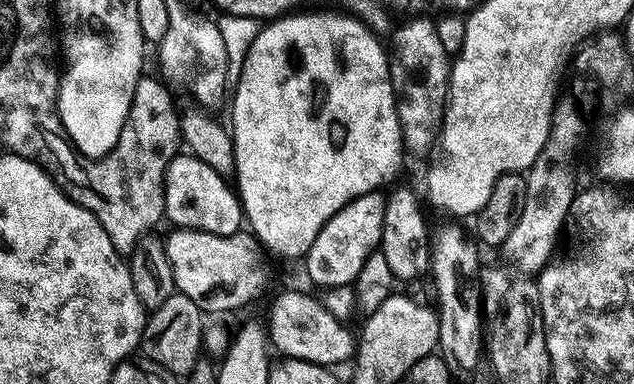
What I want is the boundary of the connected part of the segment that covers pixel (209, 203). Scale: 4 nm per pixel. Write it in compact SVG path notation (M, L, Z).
M188 152L174 154L165 169L164 217L170 218L174 227L202 230L219 236L231 236L243 226L241 200L236 189L223 175L215 172L211 164L203 164L203 160Z

